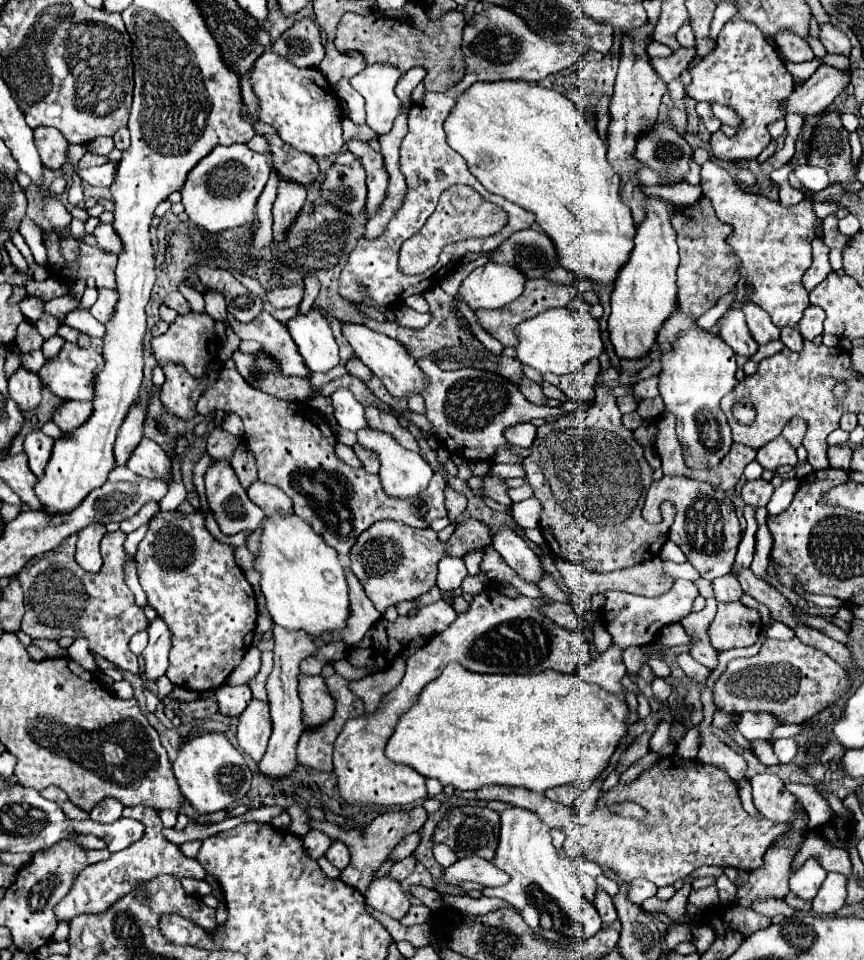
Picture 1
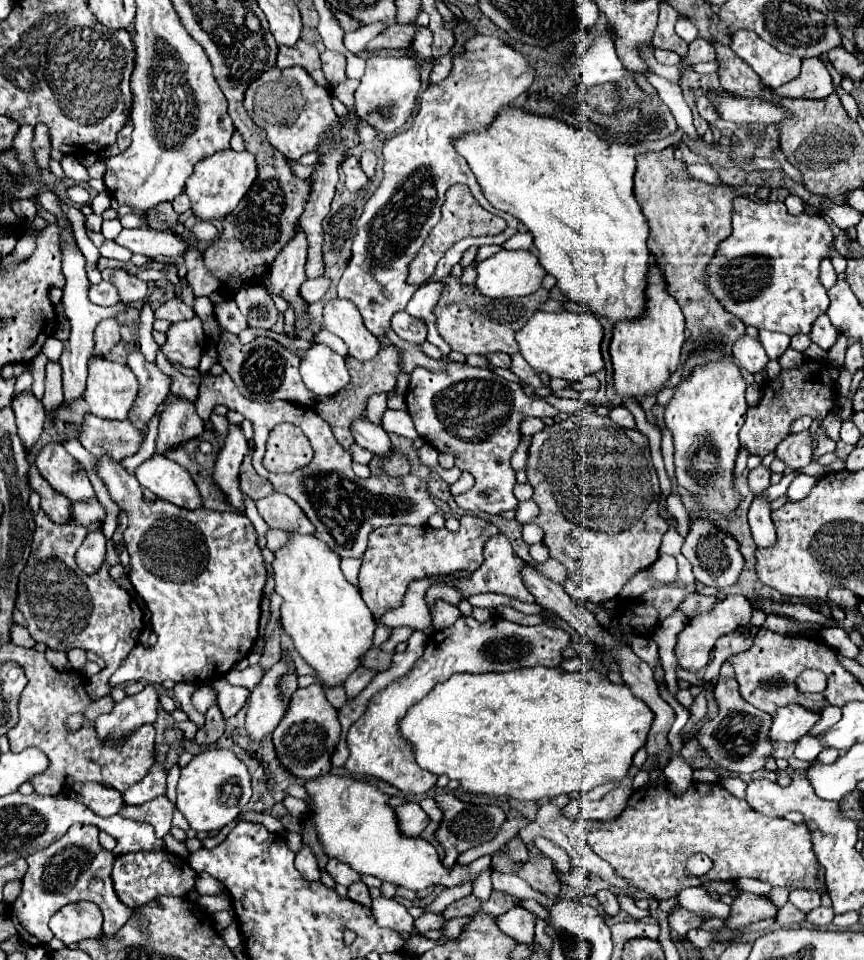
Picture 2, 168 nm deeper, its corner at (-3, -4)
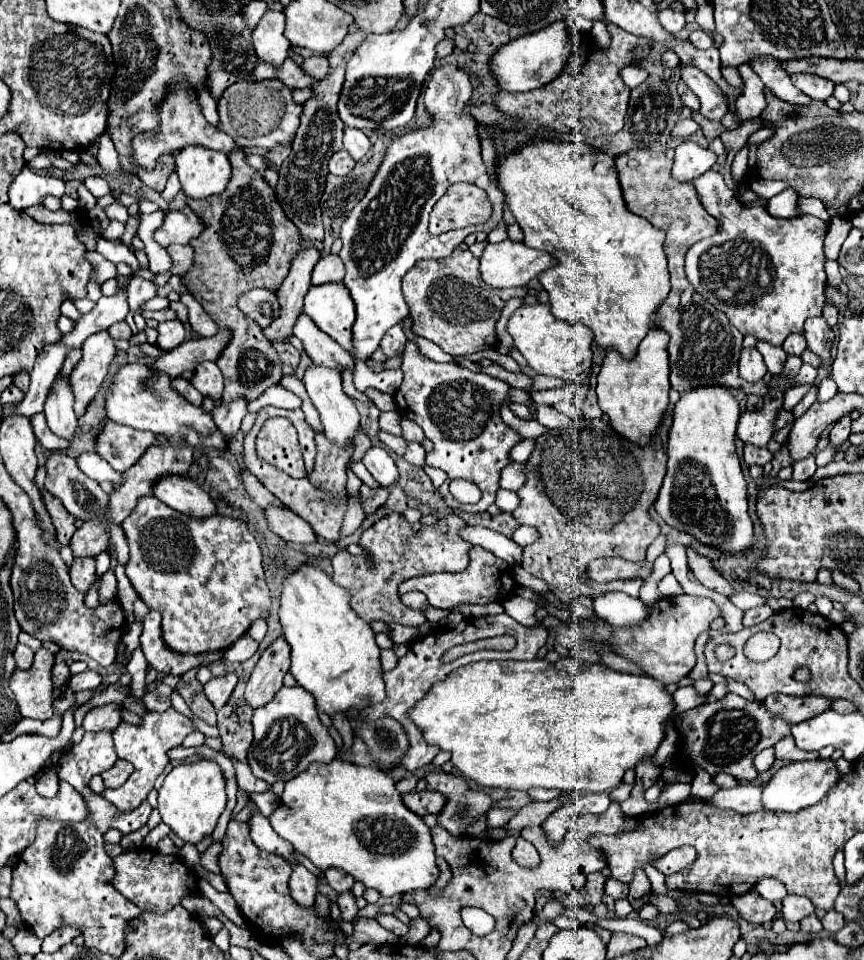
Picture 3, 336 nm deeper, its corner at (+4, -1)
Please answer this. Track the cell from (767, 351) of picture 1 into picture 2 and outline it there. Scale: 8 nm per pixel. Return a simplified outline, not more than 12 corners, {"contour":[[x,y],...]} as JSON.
{"contour":[[794,348],[778,358],[782,368],[796,368],[804,360],[802,352]]}

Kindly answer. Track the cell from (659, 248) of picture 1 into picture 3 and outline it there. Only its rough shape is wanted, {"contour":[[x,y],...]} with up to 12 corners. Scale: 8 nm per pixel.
{"contour":[[667,333],[637,357],[609,351],[597,401],[611,427],[647,445],[669,407]]}

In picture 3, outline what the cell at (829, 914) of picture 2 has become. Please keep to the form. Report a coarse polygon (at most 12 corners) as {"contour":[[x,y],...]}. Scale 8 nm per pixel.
{"contour":[[815,915],[805,917],[801,933],[821,933],[823,925]]}

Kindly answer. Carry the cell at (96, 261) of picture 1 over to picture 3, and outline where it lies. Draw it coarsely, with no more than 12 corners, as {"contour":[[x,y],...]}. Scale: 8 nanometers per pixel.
{"contour":[[135,275],[127,295],[133,313],[157,295],[157,285]]}

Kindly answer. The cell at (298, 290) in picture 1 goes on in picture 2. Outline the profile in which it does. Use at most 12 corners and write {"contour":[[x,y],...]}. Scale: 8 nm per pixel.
{"contour":[[324,276],[306,280],[300,288],[308,304],[322,300],[330,282]]}

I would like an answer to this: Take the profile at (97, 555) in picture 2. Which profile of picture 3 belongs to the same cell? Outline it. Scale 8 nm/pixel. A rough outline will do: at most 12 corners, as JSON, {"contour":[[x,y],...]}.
{"contour":[[95,559],[73,561],[69,575],[85,595],[97,581]]}

